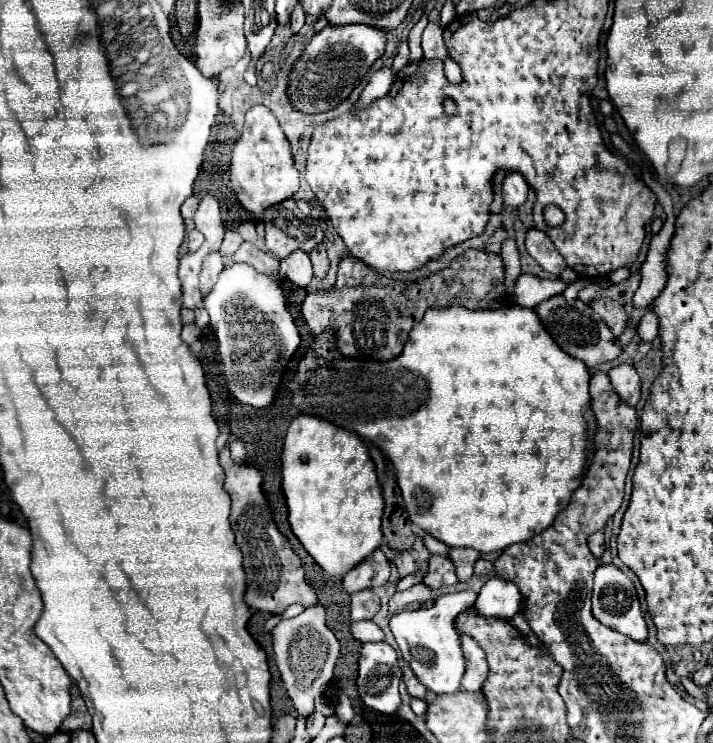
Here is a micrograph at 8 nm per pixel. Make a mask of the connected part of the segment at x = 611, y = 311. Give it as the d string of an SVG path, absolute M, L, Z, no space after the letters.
M609 299L609 309L605 307L605 315L603 315L603 319L607 321L609 329L611 329L617 337L621 337L621 335L623 335L623 331L625 331L625 325L627 325L629 315L625 313L625 309L623 309L623 305L621 305L621 303L617 303L617 301Z

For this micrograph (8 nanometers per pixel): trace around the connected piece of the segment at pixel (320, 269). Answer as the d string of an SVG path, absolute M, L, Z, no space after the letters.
M315 249L315 251L311 251L309 257L311 257L311 263L313 263L315 277L323 279L327 275L327 271L329 271L329 259L327 259L327 255L319 253L319 249Z

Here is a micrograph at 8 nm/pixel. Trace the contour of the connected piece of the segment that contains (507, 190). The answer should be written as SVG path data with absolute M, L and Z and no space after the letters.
M509 173L503 181L503 201L507 207L519 209L527 201L529 185L519 173Z

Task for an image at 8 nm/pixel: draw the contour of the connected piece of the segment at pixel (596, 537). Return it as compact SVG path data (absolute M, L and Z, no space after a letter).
M597 531L597 533L593 533L589 537L589 549L591 549L591 553L595 557L603 555L603 551L605 551L605 535L603 535L603 531Z

